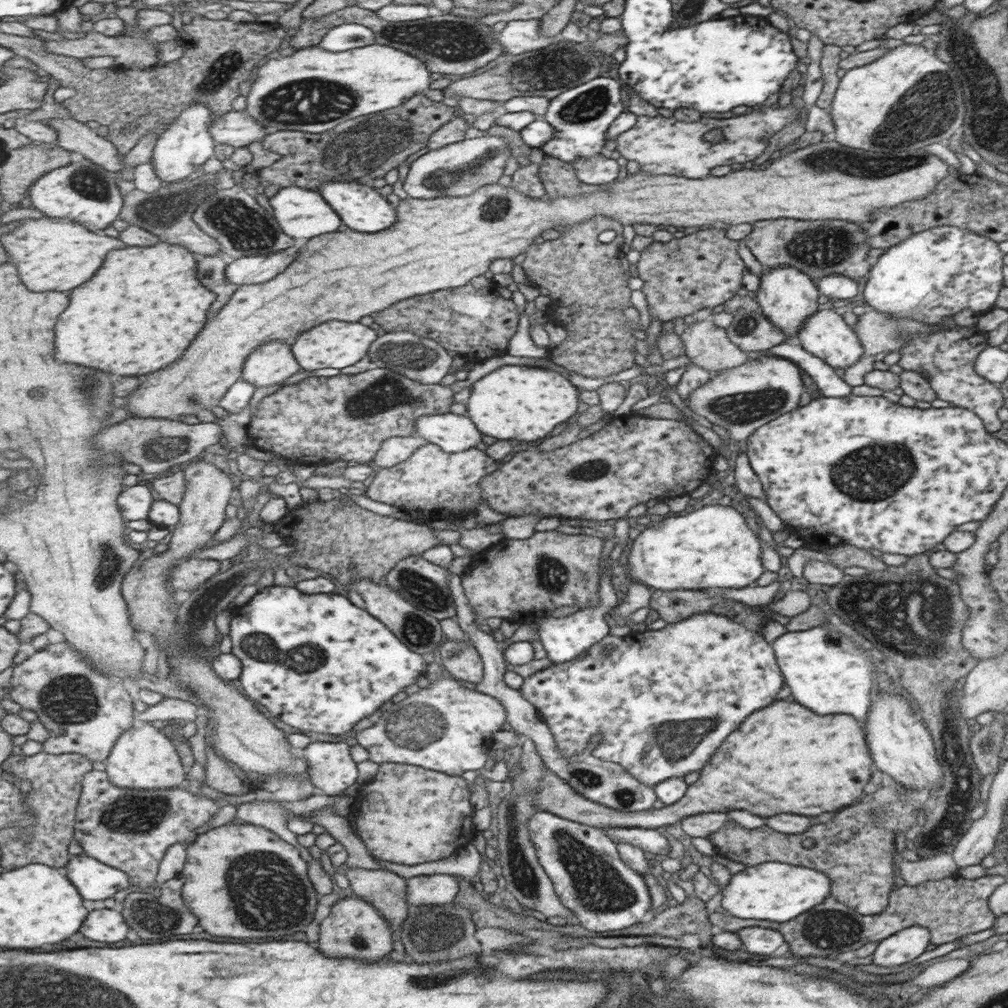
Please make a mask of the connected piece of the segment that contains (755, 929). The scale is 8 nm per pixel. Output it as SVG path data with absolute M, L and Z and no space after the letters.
M757 923L741 928L735 933L741 939L741 948L745 948L751 954L770 954L784 942L781 933L775 927L765 928Z

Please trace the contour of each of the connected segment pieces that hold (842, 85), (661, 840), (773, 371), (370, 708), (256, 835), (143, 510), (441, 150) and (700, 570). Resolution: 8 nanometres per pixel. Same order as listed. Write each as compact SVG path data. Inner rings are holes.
M905 44L887 50L873 62L841 72L830 104L829 115L835 128L830 139L847 148L871 150L875 130L885 120L889 108L904 96L905 90L917 84L925 74L945 70L949 70L949 65L932 51L919 44Z
M611 828L605 829L603 834L608 836L615 844L623 842L631 844L643 852L651 852L653 854L667 854L669 852L668 842L665 836L662 836L655 829L645 828Z
M764 355L740 366L719 370L686 398L686 406L711 424L727 430L732 442L744 442L763 424L797 408L803 386L799 370L787 359Z
M272 584L258 590L245 605L236 608L232 617L231 652L243 662L243 672L237 681L246 696L266 707L282 722L307 732L333 736L349 732L353 724L373 714L383 702L391 703L393 694L405 692L403 688L415 683L416 676L423 674L426 667L423 655L407 650L379 619L351 606L341 594L307 594L294 584Z
M227 824L198 834L197 839L188 844L187 862L178 878L185 882L185 902L189 902L193 914L201 918L201 926L209 934L225 938L283 938L303 932L313 922L315 910L319 906L319 894L309 880L307 862L300 852L300 847L259 826ZM213 888L219 888L217 898L221 898L215 902L215 906Z
M137 484L120 494L118 504L123 512L123 518L128 521L147 520L156 499L150 485Z
M487 135L435 148L410 163L401 188L409 198L469 195L485 184L497 182L503 174L508 149L505 141Z
M704 505L682 516L667 517L653 526L646 527L635 538L627 556L626 567L631 581L639 581L651 589L701 590L701 588L743 588L763 572L760 554L761 542L749 530L743 516L729 506Z

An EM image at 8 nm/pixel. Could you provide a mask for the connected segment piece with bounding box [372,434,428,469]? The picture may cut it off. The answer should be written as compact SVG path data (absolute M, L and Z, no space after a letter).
M417 434L407 437L393 436L379 446L379 452L372 460L381 469L391 468L407 460L416 449L427 443Z

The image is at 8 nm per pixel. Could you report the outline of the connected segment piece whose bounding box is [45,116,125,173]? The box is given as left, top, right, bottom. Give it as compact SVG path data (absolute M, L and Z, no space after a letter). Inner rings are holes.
M71 116L70 118L51 118L45 123L57 129L59 133L57 145L63 149L78 152L109 172L119 173L125 168L125 156L119 153L115 144L103 136L98 136L95 129L89 128Z

